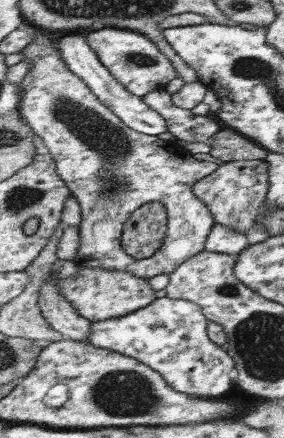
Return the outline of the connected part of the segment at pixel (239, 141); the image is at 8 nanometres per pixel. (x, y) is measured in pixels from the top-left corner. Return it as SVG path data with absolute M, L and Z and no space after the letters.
M222 127L211 137L209 154L223 162L235 162L242 159L263 161L267 151L252 140L228 127Z

